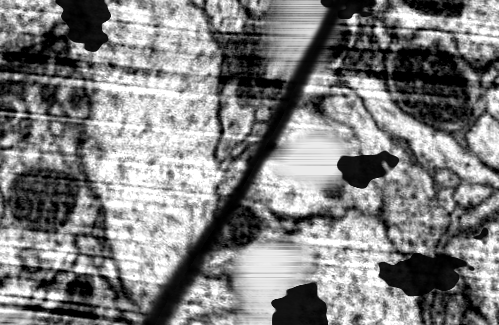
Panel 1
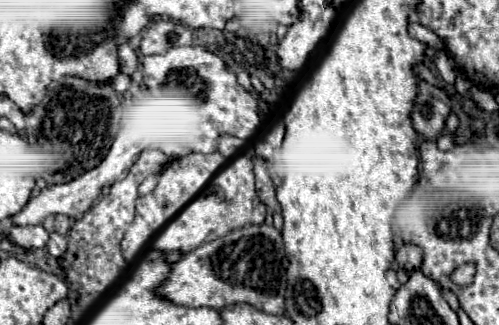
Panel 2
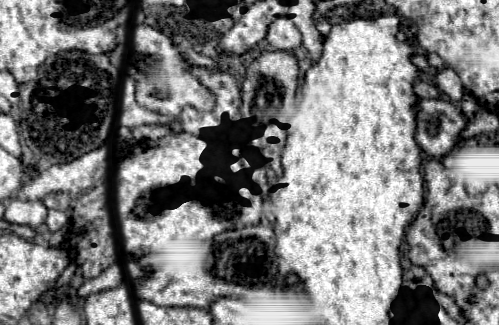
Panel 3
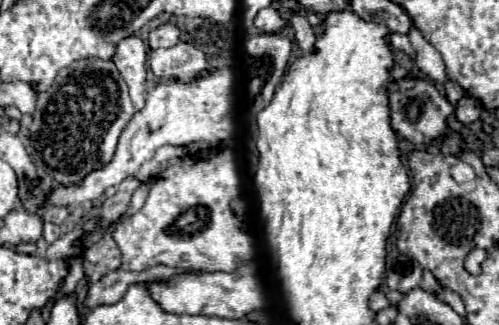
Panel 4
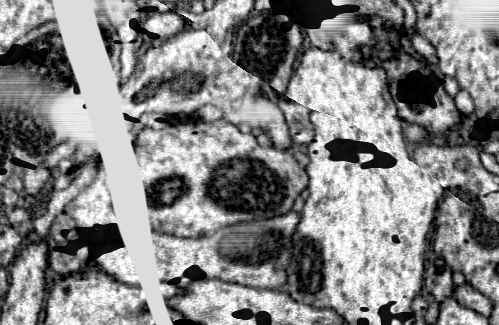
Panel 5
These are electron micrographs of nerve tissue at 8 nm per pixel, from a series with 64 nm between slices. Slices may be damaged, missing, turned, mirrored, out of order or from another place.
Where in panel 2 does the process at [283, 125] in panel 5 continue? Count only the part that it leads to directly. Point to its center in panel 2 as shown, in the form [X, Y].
[265, 186]

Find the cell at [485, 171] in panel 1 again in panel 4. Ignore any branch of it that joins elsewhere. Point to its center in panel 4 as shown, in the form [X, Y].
[177, 114]

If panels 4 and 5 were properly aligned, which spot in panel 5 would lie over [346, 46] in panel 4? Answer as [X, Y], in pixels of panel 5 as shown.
[345, 34]

